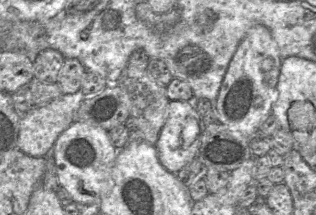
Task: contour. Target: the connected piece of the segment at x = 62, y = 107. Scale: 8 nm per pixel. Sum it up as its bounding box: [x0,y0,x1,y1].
[17,90,86,157]

